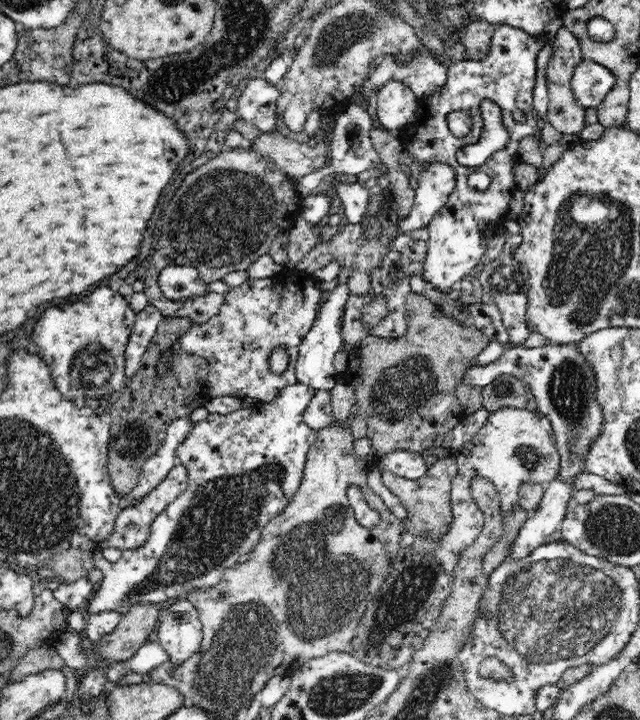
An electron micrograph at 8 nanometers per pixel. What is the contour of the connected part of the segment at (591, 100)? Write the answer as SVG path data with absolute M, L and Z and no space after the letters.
M582 59L574 69L571 89L581 107L597 108L616 84L615 73L602 64Z

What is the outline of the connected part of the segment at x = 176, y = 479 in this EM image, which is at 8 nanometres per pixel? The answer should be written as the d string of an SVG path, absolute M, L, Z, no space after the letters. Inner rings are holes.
M175 464L171 471L167 474L167 478L154 489L149 492L143 499L139 500L135 505L129 505L128 508L120 511L116 517L114 528L108 534L100 547L103 548L118 548L121 551L134 550L140 548L147 542L147 538L151 533L151 526L153 520L158 516L171 502L174 502L180 496L185 488L188 486L188 471L184 466Z

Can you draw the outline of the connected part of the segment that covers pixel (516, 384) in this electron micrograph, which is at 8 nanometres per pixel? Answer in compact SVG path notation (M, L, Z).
M504 374L481 388L482 405L490 412L502 407L525 409L530 400L530 387L516 376Z

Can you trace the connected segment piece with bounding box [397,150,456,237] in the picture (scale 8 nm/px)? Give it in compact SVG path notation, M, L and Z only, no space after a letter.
M402 150L400 160L409 166L414 178L418 181L415 190L415 202L411 214L399 220L397 229L405 237L416 228L424 228L448 202L448 195L456 188L456 171L442 162L421 162Z

